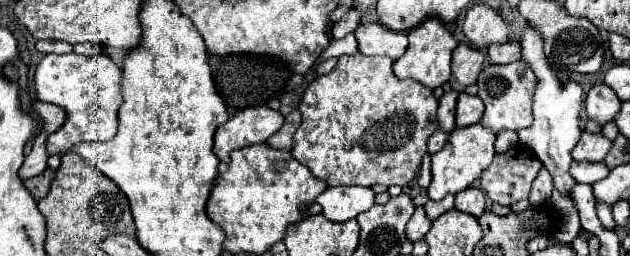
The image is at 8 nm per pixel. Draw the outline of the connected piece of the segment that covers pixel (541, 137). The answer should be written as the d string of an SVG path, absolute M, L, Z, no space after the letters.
M525 23L521 31L521 59L533 69L537 77L537 87L533 93L533 125L527 129L519 131L519 141L525 145L529 151L541 159L541 163L547 167L551 173L555 187L559 191L569 191L575 185L575 179L569 175L571 167L571 149L575 147L577 139L581 137L581 127L579 127L579 115L583 107L583 89L575 81L561 81L557 73L553 71L551 63L547 61L547 55L543 51L543 35Z

